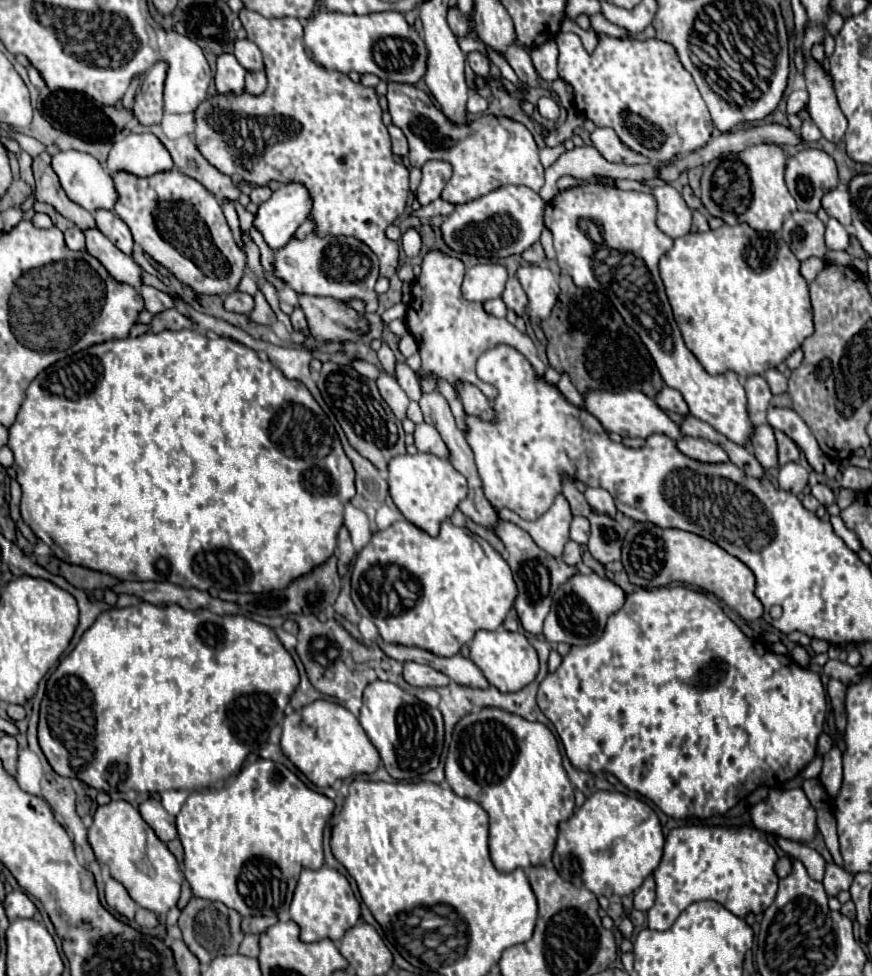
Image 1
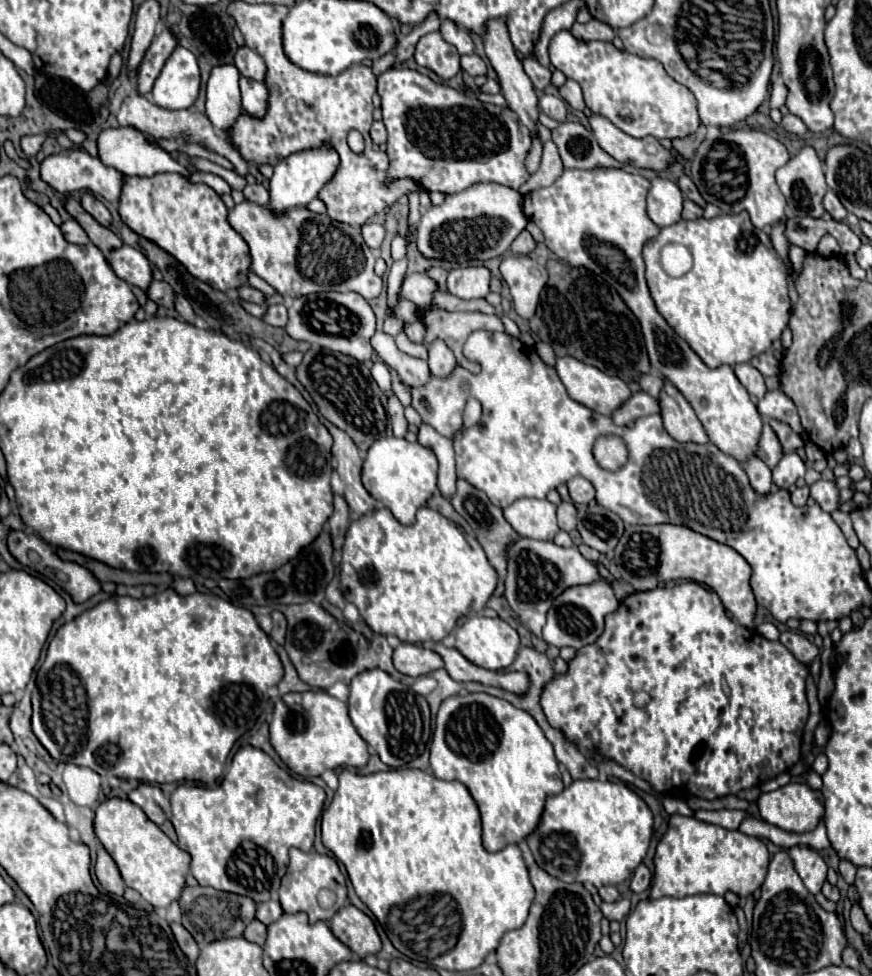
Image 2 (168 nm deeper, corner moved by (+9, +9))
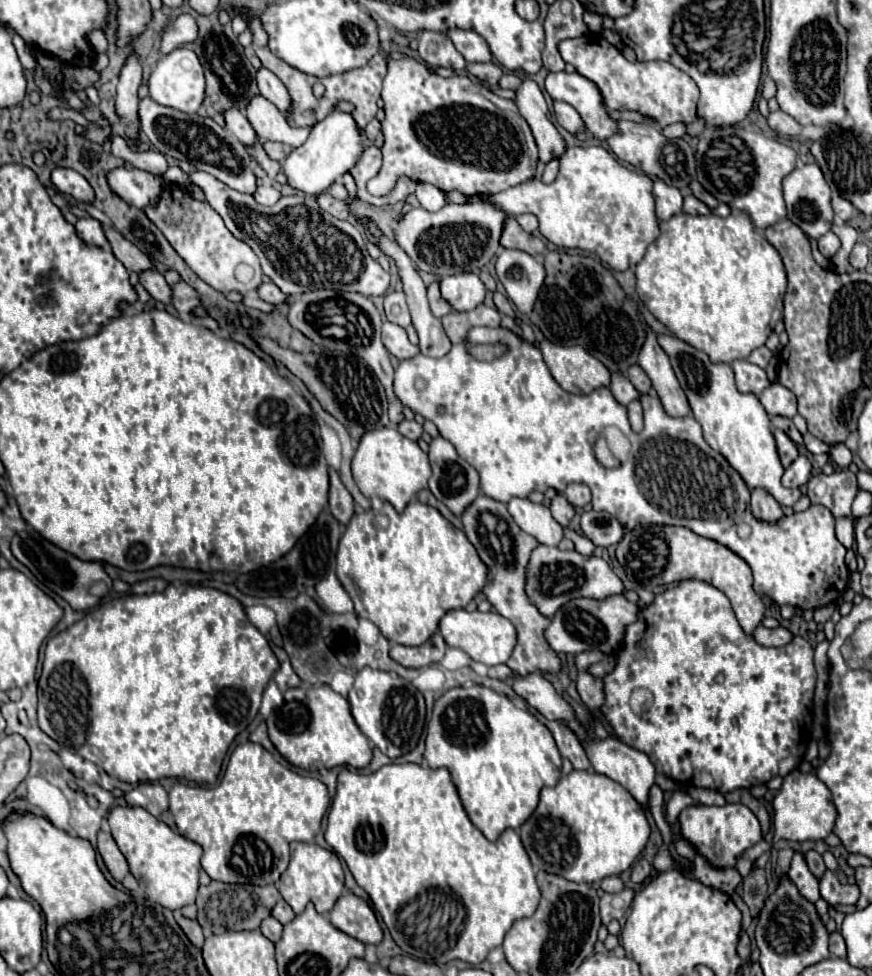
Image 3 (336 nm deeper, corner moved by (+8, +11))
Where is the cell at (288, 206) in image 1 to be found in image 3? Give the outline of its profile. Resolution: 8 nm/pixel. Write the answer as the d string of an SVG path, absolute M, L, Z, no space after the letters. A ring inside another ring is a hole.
M334 110L334 112L330 112L330 116L326 116L324 120L320 120L318 124L312 126L308 140L300 148L292 150L292 154L282 162L282 168L284 168L284 174L292 188L298 188L306 194L320 194L336 178L350 172L350 168L354 168L354 164L358 164L362 152L370 144L372 142L358 128L352 114Z

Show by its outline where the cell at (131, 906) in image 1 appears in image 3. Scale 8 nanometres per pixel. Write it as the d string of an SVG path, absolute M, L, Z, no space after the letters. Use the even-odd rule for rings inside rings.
M104 830L98 832L98 852L100 852L106 868L110 870L110 874L116 880L124 880L124 876L128 874L128 862L110 832L104 832Z

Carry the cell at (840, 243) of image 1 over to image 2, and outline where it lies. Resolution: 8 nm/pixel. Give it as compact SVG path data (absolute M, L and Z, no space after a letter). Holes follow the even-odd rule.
M823 236L821 238L821 242L819 242L819 246L817 246L817 252L821 254L821 256L837 256L839 254L839 244L837 244L837 240L833 238L833 236Z

